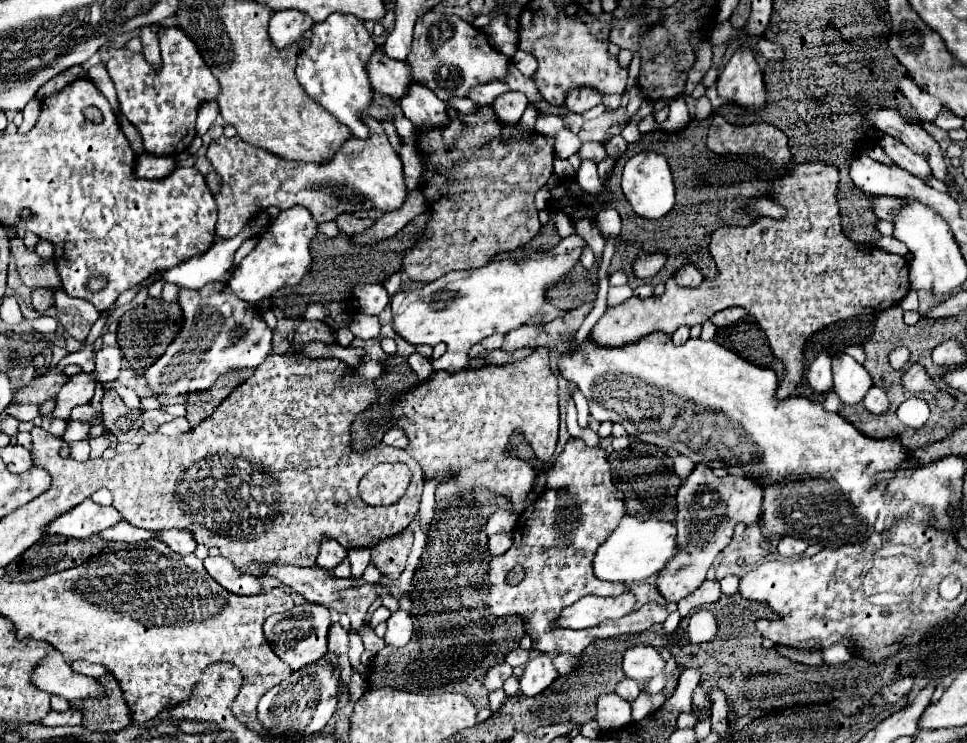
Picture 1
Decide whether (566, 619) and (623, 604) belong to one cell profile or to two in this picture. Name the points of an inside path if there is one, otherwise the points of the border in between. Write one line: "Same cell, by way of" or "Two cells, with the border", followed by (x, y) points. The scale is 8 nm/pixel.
Same cell, by way of (599, 604)

